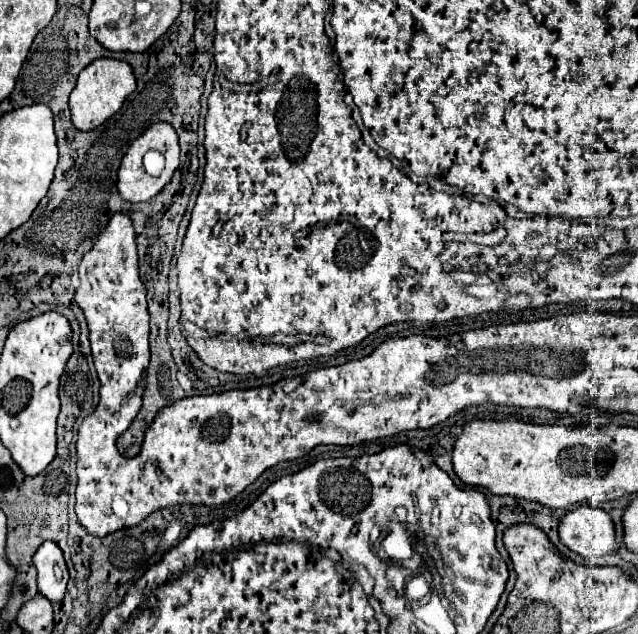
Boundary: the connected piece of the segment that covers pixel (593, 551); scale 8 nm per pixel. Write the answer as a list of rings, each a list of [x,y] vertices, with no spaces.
[[[581,505],[561,519],[559,539],[573,553],[591,561],[613,553],[615,527],[603,509]]]

